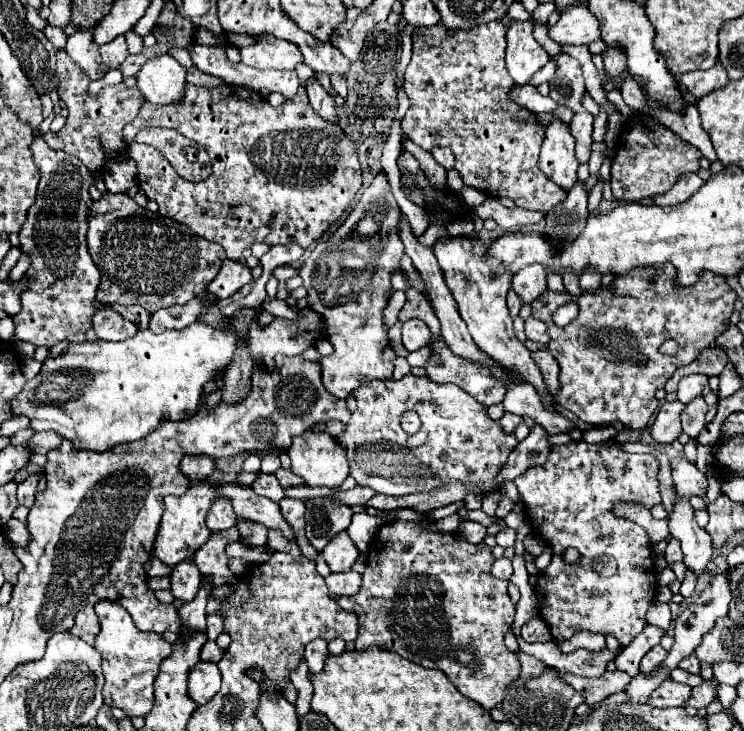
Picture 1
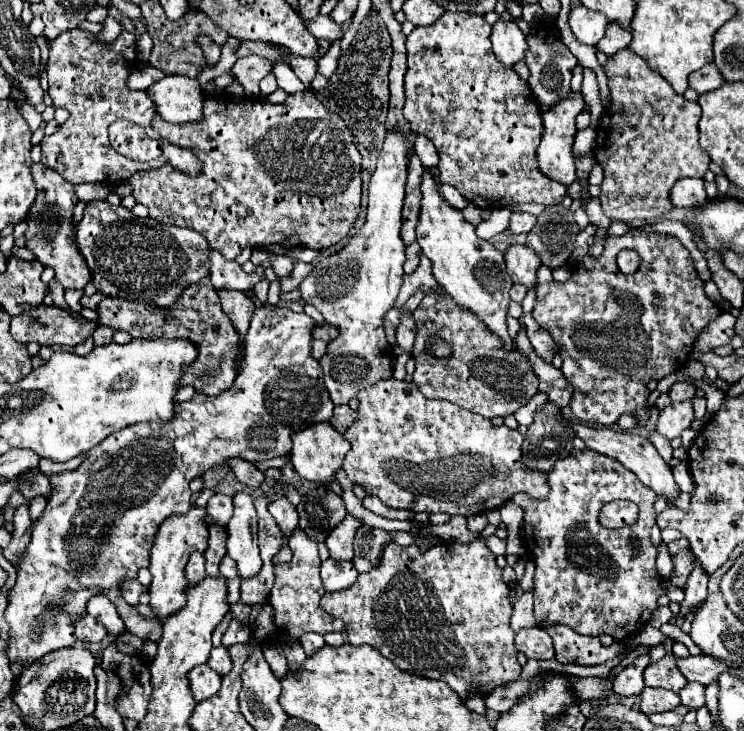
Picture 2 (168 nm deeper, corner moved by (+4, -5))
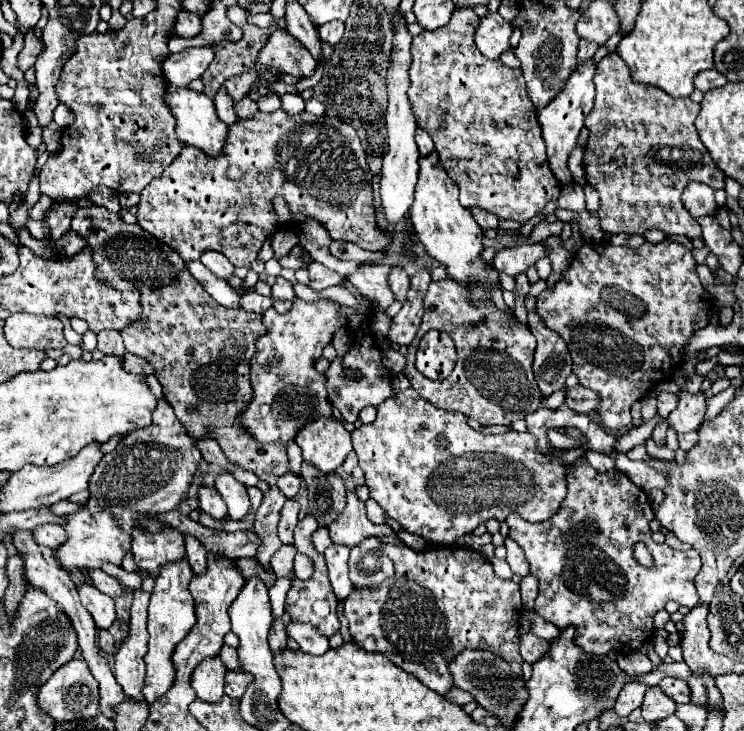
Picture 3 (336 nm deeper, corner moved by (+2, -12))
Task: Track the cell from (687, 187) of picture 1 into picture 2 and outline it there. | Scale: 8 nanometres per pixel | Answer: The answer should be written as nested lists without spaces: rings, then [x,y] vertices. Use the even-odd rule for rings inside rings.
[[[680,179],[676,181],[676,185],[672,187],[670,193],[670,203],[674,207],[686,207],[690,209],[692,205],[700,205],[700,201],[704,201],[706,191],[704,191],[704,181],[702,179]]]

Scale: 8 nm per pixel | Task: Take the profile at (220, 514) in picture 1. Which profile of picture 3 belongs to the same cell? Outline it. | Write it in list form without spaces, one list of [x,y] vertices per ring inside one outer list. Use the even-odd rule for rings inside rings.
[[[200,486],[198,488],[198,502],[200,502],[200,510],[208,512],[216,520],[224,520],[228,516],[226,514],[226,504],[224,504],[222,496],[216,492],[216,488]]]

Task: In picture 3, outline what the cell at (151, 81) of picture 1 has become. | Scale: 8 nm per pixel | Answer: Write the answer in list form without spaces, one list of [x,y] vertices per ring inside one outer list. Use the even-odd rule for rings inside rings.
[[[168,88],[166,104],[170,106],[174,118],[178,120],[176,132],[184,144],[202,150],[210,158],[216,158],[222,154],[222,148],[226,144],[228,126],[218,118],[216,108],[214,108],[214,100],[206,98],[202,92],[194,92],[190,88]]]

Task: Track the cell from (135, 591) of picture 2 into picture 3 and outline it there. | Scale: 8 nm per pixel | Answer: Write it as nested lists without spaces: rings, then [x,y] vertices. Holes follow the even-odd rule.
[[[92,570],[92,572],[88,572],[88,576],[90,576],[92,584],[94,584],[100,592],[104,592],[104,594],[108,594],[108,596],[112,596],[112,598],[124,594],[124,588],[120,586],[120,582],[118,582],[116,578],[108,576],[106,572],[102,572],[102,570]]]

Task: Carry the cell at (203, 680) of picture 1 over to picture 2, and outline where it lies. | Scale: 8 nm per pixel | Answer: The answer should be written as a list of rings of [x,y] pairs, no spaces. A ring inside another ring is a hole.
[[[200,665],[188,673],[190,689],[194,699],[200,703],[208,697],[212,697],[220,689],[220,675],[214,669],[208,669],[206,665]]]

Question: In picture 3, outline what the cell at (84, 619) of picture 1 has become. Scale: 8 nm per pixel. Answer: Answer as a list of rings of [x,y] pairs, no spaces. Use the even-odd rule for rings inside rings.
[[[100,630],[100,636],[98,636],[98,646],[102,652],[106,654],[114,654],[116,652],[116,646],[114,646],[114,640],[110,636],[108,630]]]

